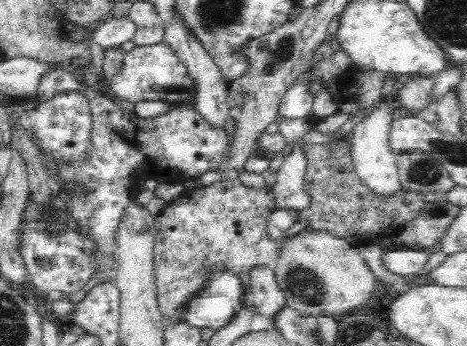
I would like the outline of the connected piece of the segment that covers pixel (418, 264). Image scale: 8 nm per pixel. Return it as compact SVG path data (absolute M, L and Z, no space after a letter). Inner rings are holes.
M394 249L385 252L381 261L388 271L395 275L413 276L421 273L429 261L430 251L414 249Z

